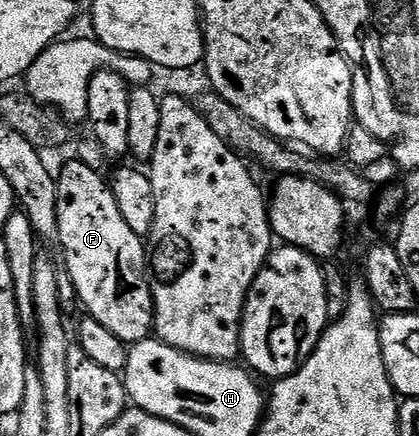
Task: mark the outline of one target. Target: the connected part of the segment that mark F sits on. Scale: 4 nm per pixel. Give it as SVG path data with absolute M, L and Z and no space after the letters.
M68 162L61 168L60 174L56 178L56 192L58 194L58 236L60 237L59 249L64 250L64 258L62 265L70 272L70 280L74 280L74 288L80 297L80 306L85 310L87 317L92 318L98 324L110 328L110 332L114 332L114 336L118 336L118 340L122 340L125 344L141 342L143 338L149 337L153 333L154 323L156 320L156 309L154 308L154 300L152 299L152 284L150 281L150 262L146 257L146 242L134 232L134 228L130 228L130 224L126 224L126 220L122 216L122 212L118 208L118 204L114 200L114 192L110 185L109 179L104 178L92 166L87 166L84 162Z

